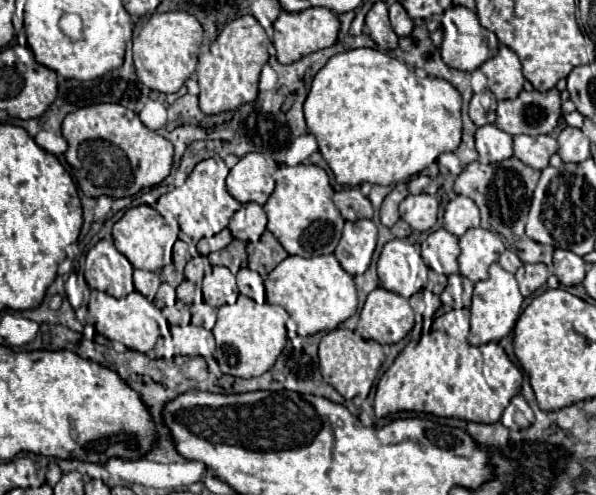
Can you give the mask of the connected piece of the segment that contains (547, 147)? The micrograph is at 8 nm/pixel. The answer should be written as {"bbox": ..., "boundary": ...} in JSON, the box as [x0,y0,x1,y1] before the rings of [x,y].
{"bbox":[514,136,558,168],"boundary":[[[514,136],[514,156],[532,168],[546,168],[552,154],[558,152],[558,142],[554,136]]]}

